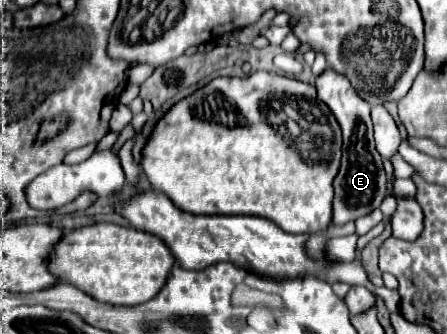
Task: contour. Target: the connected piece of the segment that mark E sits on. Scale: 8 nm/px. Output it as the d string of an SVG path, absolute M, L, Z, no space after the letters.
M324 70L316 78L318 98L332 110L342 128L342 162L334 178L334 204L332 204L332 224L344 226L350 220L358 220L372 210L376 210L386 196L386 174L382 168L382 158L374 148L370 104L364 102L350 82L336 74L334 70Z

